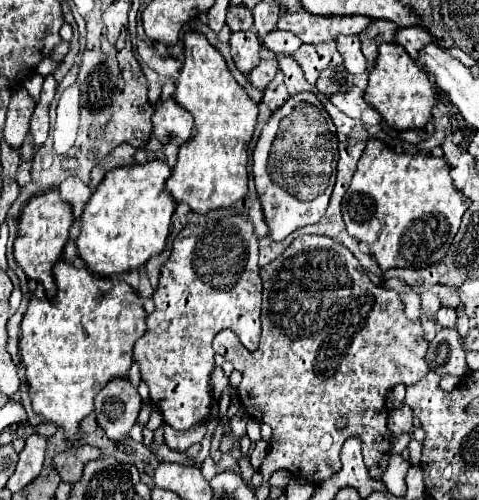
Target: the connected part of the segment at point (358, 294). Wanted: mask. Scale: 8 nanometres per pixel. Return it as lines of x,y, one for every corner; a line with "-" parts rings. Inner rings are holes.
299,235
275,261
261,267
261,279
263,333
257,351
247,351
229,329
215,335
213,349
243,373
237,389
245,411
273,429
269,453
259,467
263,479
268,481
275,469
287,469
299,479
321,483
341,469
339,455
349,437
363,441
367,471
373,479
382,479
391,453
391,433
383,417
385,391
397,383
417,383
429,371
421,325
405,317
399,293
375,285
355,255
331,237
-
337,419
347,419
347,425
337,429

